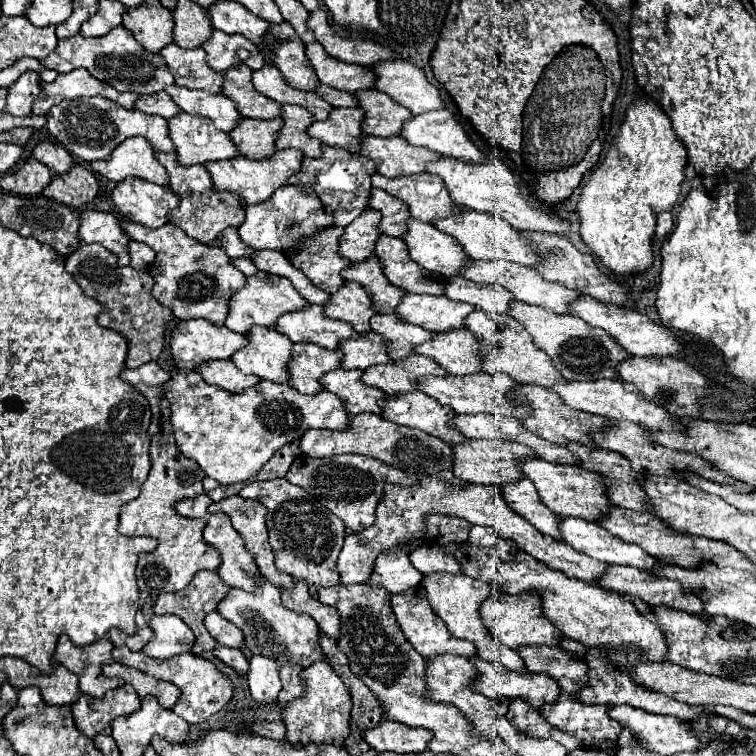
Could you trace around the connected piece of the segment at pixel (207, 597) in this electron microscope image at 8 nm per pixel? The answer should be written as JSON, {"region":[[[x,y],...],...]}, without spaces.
{"region":[[[198,571],[198,575],[190,581],[190,585],[182,591],[176,593],[162,593],[154,605],[154,613],[164,613],[164,615],[176,615],[180,617],[196,635],[194,647],[190,649],[190,653],[200,655],[204,651],[212,651],[216,647],[216,641],[212,639],[212,635],[206,631],[204,627],[204,617],[216,609],[218,601],[228,593],[228,585],[222,583],[222,579],[218,579],[216,571]]]}

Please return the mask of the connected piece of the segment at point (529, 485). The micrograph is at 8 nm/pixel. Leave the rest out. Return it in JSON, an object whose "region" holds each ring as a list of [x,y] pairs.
{"region":[[[520,479],[516,483],[506,483],[504,485],[504,501],[506,505],[522,515],[526,521],[530,521],[534,527],[538,527],[542,533],[560,539],[558,533],[558,517],[542,505],[534,483],[530,479]]]}

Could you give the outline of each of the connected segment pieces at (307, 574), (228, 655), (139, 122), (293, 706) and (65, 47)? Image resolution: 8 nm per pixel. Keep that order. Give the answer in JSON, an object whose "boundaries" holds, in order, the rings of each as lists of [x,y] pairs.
{"boundaries":[[[[286,479],[254,481],[244,485],[238,495],[244,499],[254,499],[266,507],[268,541],[274,551],[278,569],[290,573],[294,579],[306,581],[312,595],[316,595],[320,587],[332,587],[340,583],[336,559],[340,555],[346,533],[344,523],[334,513],[322,507],[320,501],[316,501],[308,491],[288,483]]],[[[218,647],[218,649],[214,649],[214,655],[216,655],[222,663],[226,663],[226,665],[234,667],[234,669],[236,669],[236,673],[240,673],[242,677],[246,677],[246,675],[248,675],[248,661],[246,661],[246,657],[244,657],[244,653],[242,653],[240,649]]],[[[78,97],[64,99],[50,113],[46,113],[46,129],[62,143],[76,159],[96,161],[108,157],[116,145],[128,137],[144,137],[156,151],[174,151],[174,145],[166,133],[166,119],[158,115],[146,115],[136,109],[124,109],[104,97]]],[[[316,661],[308,669],[302,671],[304,681],[304,695],[290,701],[280,711],[280,719],[286,725],[286,741],[288,743],[330,743],[336,747],[344,745],[344,739],[350,733],[348,721],[350,721],[350,709],[352,709],[352,697],[342,679],[332,671],[332,667],[326,661]]],[[[122,25],[110,29],[110,33],[106,33],[104,37],[88,39],[78,33],[74,37],[60,39],[58,47],[42,61],[42,65],[46,69],[54,69],[58,73],[68,73],[72,69],[84,67],[84,69],[88,69],[88,73],[92,77],[112,85],[120,93],[130,91],[130,93],[138,93],[138,95],[152,95],[152,93],[158,93],[160,89],[164,89],[166,85],[174,83],[174,77],[168,71],[166,63],[162,61],[162,57],[158,53],[146,51],[140,43],[134,41],[134,37]]]]}

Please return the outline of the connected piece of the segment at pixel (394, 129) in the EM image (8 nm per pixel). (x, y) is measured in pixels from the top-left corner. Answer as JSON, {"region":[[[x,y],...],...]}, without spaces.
{"region":[[[364,89],[354,93],[358,107],[364,109],[362,131],[366,135],[392,137],[400,133],[400,127],[406,119],[410,119],[410,111],[406,107],[398,107],[388,95],[376,89]]]}

